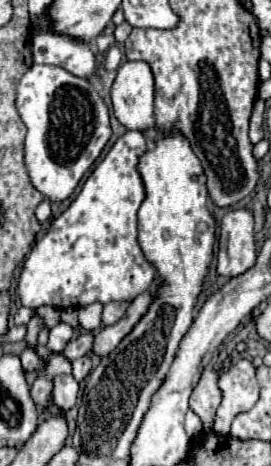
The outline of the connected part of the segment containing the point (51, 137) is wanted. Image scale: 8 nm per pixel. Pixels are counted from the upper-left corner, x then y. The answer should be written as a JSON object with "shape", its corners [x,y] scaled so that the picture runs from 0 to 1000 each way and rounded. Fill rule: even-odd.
{"shape":[[[118,137],[66,180],[59,232],[103,275],[89,339],[125,403],[185,433],[236,433],[406,300],[413,283],[384,215],[325,172],[266,163],[221,142]]]}

